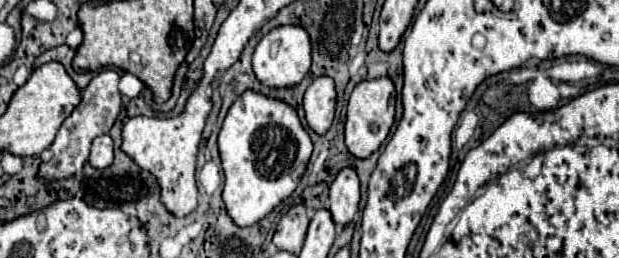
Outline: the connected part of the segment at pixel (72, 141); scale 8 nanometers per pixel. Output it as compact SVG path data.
M103 70L89 82L79 106L75 106L71 116L65 118L65 122L61 124L61 128L53 140L53 146L49 146L51 158L47 162L39 164L37 178L43 178L47 182L63 180L63 178L69 178L83 168L85 160L89 158L89 148L91 148L93 138L107 134L111 130L113 122L119 118L121 94L119 94L117 84L119 84L119 74L113 70Z

